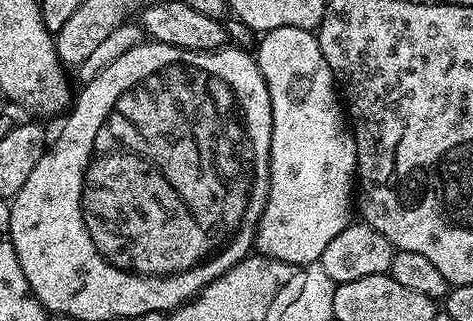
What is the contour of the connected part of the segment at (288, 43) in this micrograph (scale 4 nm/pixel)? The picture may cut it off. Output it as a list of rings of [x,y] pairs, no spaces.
[[[284,26],[280,29],[272,29],[259,39],[256,49],[256,59],[260,70],[266,79],[268,94],[272,102],[272,142],[270,143],[270,185],[268,186],[268,198],[262,211],[262,217],[258,223],[258,232],[254,235],[254,248],[257,255],[267,256],[280,262],[289,264],[316,264],[324,254],[324,246],[340,234],[352,222],[352,193],[356,188],[356,173],[358,159],[356,158],[356,146],[354,145],[354,133],[348,127],[347,117],[344,115],[343,105],[340,103],[340,92],[334,82],[334,75],[320,50],[320,42],[317,35],[308,29],[296,29],[293,26]]]

